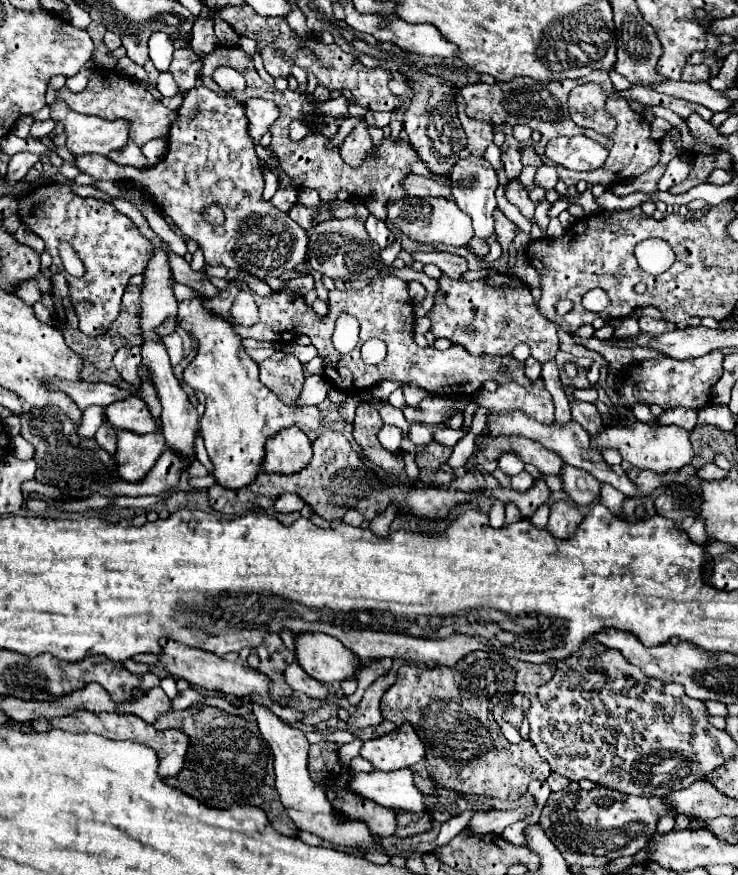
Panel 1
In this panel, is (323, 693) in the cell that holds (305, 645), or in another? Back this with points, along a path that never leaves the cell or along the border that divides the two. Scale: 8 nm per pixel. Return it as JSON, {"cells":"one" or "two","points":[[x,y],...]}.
{"cells":"two","points":[[296,661],[309,676],[330,686]]}

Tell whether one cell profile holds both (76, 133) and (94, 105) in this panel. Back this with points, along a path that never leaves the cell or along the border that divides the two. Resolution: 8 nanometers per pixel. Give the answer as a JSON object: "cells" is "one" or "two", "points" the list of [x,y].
{"cells":"two","points":[[58,99],[64,100],[69,105],[69,108],[72,108],[79,114],[98,116],[99,118],[112,121],[118,119],[129,121],[129,141]]}

